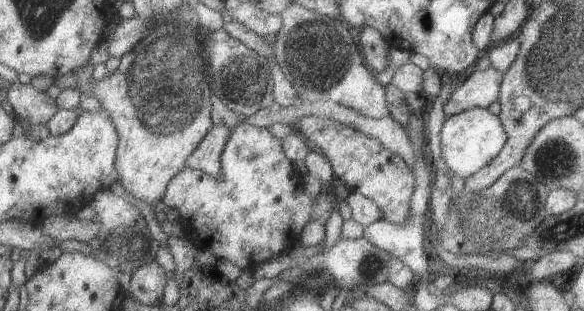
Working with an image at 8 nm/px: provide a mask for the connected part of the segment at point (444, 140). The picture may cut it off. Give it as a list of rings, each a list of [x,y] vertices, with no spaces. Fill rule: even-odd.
[[[470,108],[460,113],[452,114],[448,119],[444,120],[440,128],[439,137],[442,164],[446,165],[451,175],[457,175],[462,177],[462,179],[466,179],[496,157],[496,154],[504,145],[506,134],[498,116],[491,115],[486,108]]]

